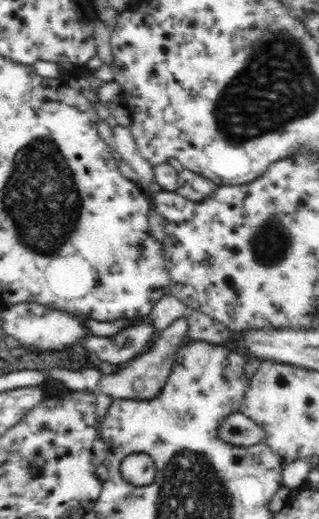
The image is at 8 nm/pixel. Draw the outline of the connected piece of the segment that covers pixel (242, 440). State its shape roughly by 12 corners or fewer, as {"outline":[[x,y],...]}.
{"outline":[[239,411],[228,415],[219,439],[235,447],[262,443],[263,428]]}

